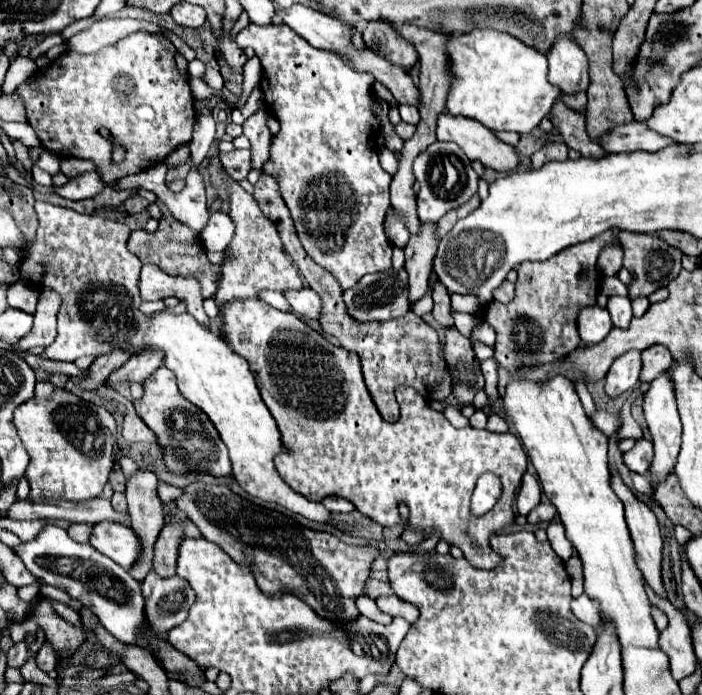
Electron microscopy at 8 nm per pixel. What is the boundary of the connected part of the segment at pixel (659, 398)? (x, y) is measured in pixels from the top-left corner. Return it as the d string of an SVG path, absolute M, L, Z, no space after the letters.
M669 370L661 372L649 384L649 390L643 394L643 412L645 412L645 420L647 420L647 426L653 436L653 444L655 444L655 458L651 464L649 480L651 480L651 484L659 484L661 480L665 480L665 476L669 476L673 472L673 466L675 466L677 454L679 454L679 446L681 446L681 420L679 420L679 412L677 412L675 388L673 388L673 380L669 378Z

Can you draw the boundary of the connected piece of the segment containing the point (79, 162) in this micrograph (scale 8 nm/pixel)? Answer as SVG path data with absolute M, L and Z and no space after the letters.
M63 157L60 162L60 171L68 178L84 173L86 171L95 171L96 166L89 160L77 159L73 157Z

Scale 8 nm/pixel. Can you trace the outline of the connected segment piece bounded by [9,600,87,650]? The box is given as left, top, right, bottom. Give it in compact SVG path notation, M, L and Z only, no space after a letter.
M41 600L33 608L33 614L23 624L11 624L9 626L11 640L21 642L25 638L25 634L35 632L37 626L41 626L45 630L45 636L51 642L53 650L77 650L87 638L85 628L69 626L69 622L61 620L61 616L51 612L49 600Z

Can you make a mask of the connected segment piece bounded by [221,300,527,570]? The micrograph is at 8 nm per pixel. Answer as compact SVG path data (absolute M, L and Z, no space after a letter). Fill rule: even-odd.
M237 300L225 308L225 320L221 320L221 332L225 334L229 346L249 362L249 368L257 380L263 402L267 404L271 416L275 418L281 432L283 450L273 458L279 476L307 500L321 502L325 496L343 496L359 508L359 512L383 528L393 528L403 524L405 530L423 532L427 538L439 534L449 546L463 550L469 564L481 570L495 570L501 566L503 556L489 550L489 536L499 534L503 528L515 524L515 500L521 486L521 476L527 470L527 456L513 432L489 432L479 428L453 428L449 420L435 408L431 408L425 398L411 386L397 386L397 402L401 406L401 418L391 424L381 418L373 398L365 386L361 362L355 352L341 346L329 344L319 332L309 328L295 314L283 314L271 308L263 300ZM493 472L503 484L503 494L499 502L481 518L471 516L469 504L471 494L479 476ZM407 502L409 518L403 520L397 506ZM469 534L481 550L475 550Z

